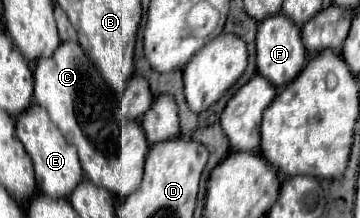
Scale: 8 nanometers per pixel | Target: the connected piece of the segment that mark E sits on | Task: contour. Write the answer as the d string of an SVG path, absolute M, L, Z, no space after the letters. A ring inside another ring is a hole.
M36 102L24 110L18 120L16 120L16 136L20 138L20 142L24 144L26 152L30 154L32 162L34 162L34 172L36 172L36 184L38 190L50 198L66 198L72 194L74 186L78 186L78 182L82 180L82 166L78 162L76 150L74 146L70 146L66 142L66 138L62 138L62 132L58 130L58 126L54 126L54 122L50 122L46 110L42 110L42 106L38 106Z

